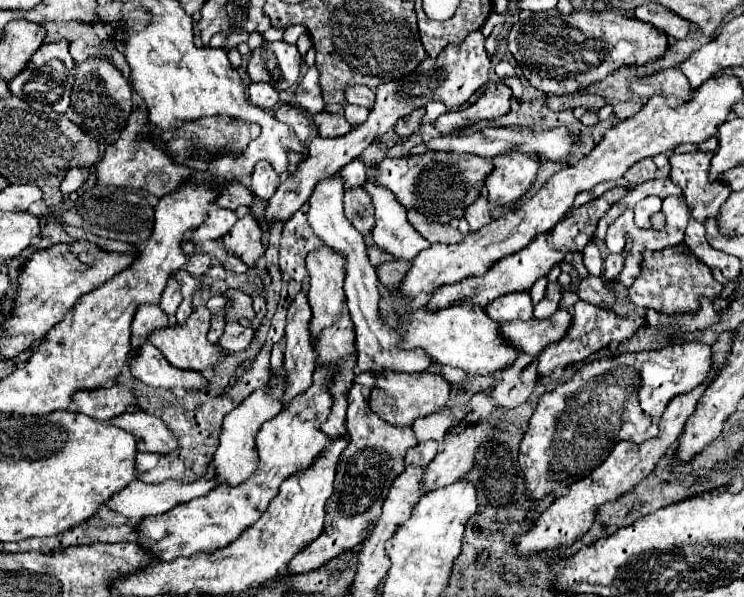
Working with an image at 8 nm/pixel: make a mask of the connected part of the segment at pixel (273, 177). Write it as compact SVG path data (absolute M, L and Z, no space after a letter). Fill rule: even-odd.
M259 161L255 165L255 171L251 175L251 191L255 191L255 195L261 201L271 199L271 195L279 187L279 183L281 183L281 175L275 173L275 169L271 167L271 163Z

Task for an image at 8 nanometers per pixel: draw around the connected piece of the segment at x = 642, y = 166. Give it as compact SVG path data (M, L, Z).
M641 159L631 167L631 171L625 173L625 177L631 185L641 185L645 181L655 179L655 171L657 171L657 167L655 167L653 159Z

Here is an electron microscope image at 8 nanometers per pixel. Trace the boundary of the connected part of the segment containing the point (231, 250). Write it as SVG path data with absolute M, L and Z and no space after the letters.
M245 215L237 219L237 223L231 227L231 231L223 237L223 245L229 255L239 257L245 265L255 267L259 257L263 255L263 243L261 243L261 229L259 223Z

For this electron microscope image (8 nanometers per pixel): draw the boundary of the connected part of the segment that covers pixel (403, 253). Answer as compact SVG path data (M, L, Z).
M367 179L363 189L375 207L375 227L371 235L381 249L393 257L411 261L419 251L429 247L429 243L407 221L407 209L395 199L395 195L391 195L391 191L387 191L387 187L379 185L375 179Z

